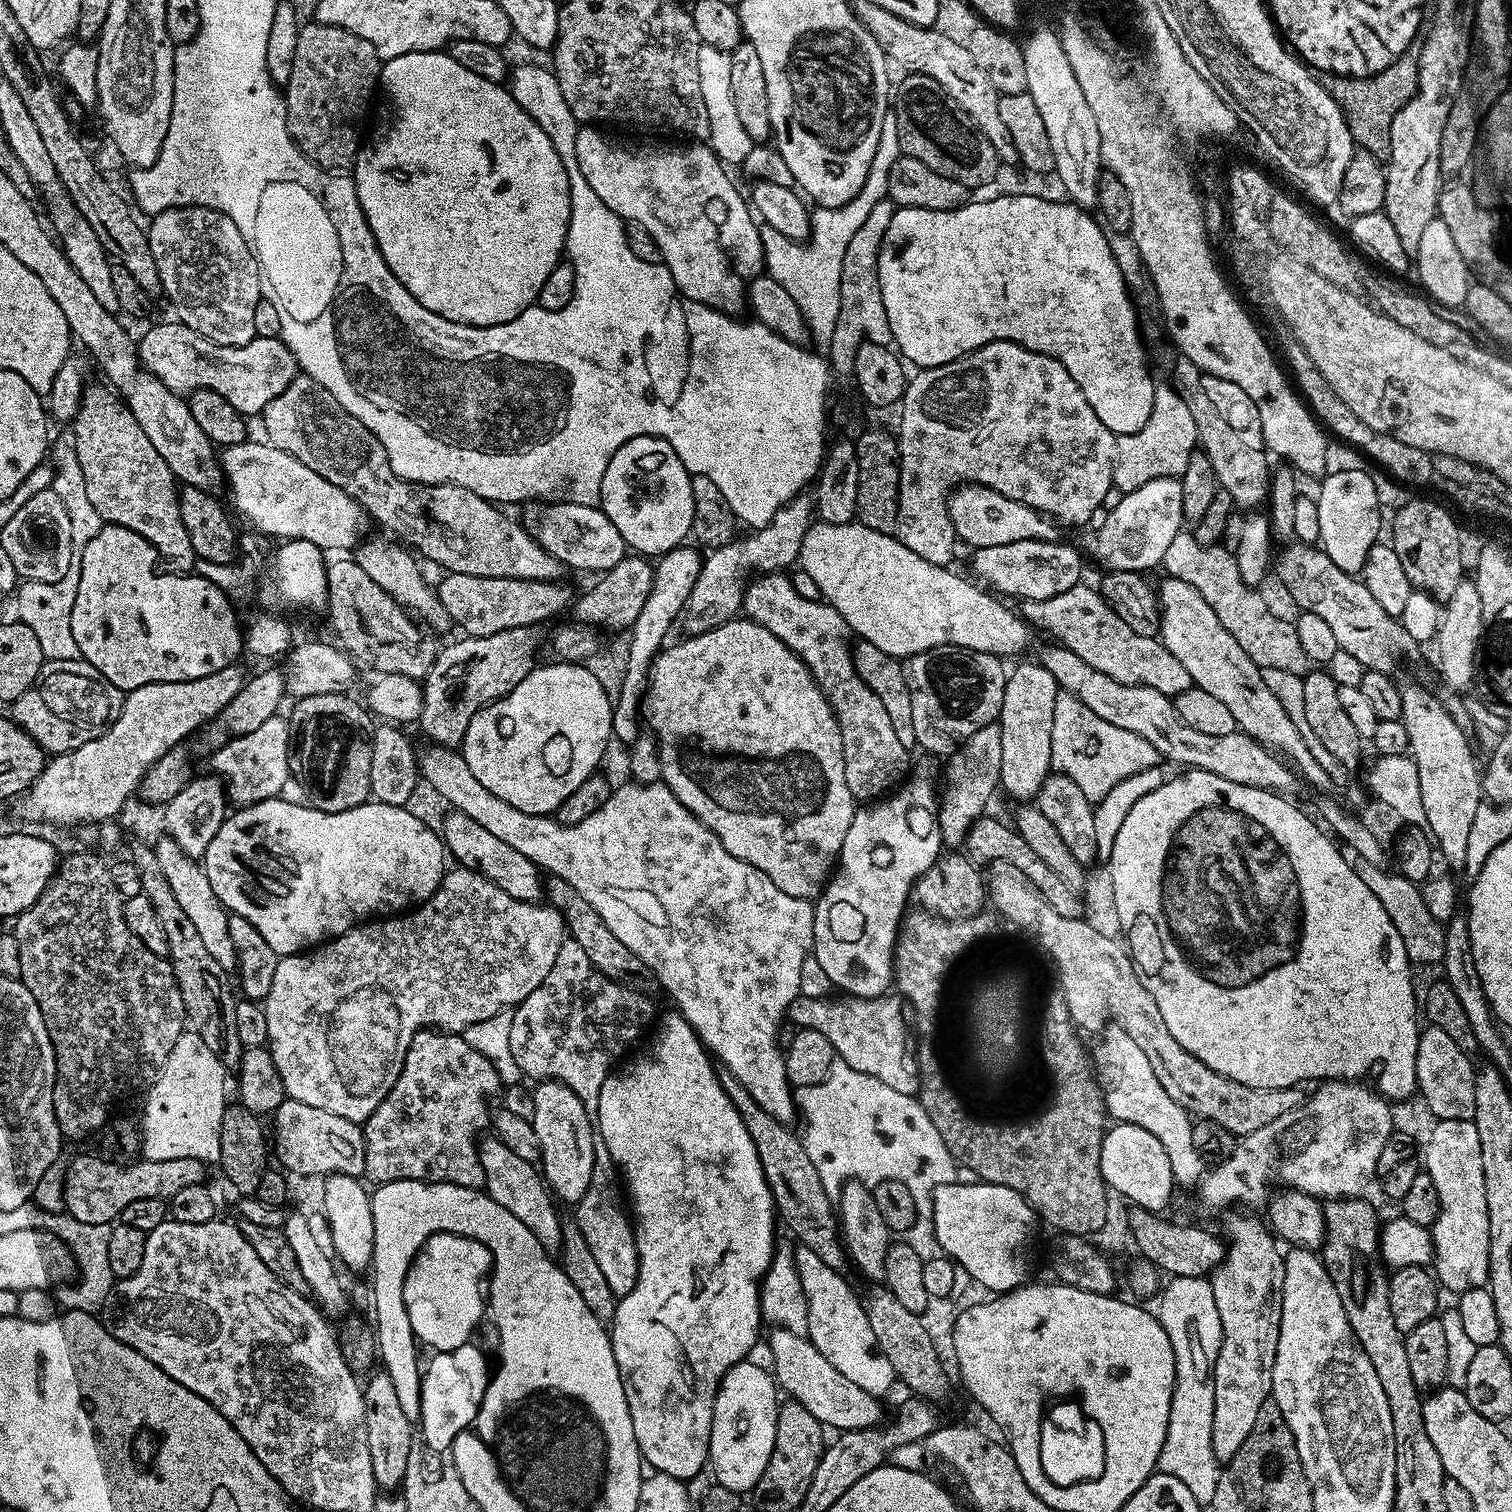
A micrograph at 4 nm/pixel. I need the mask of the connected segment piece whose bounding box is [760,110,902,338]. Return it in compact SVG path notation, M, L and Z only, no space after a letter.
M890 110L882 120L882 134L870 174L862 190L858 190L858 194L850 198L850 202L846 202L840 208L817 207L811 213L812 233L806 243L794 241L786 234L780 234L769 227L765 227L760 233L764 243L767 275L773 276L779 284L786 286L786 290L792 293L794 302L798 302L802 314L808 320L813 337L831 338L834 334L834 326L838 322L842 258L846 258L846 246L850 246L850 238L854 238L858 226L866 222L870 210L874 210L874 202L880 202L888 196L890 170L901 155L898 118L895 111Z

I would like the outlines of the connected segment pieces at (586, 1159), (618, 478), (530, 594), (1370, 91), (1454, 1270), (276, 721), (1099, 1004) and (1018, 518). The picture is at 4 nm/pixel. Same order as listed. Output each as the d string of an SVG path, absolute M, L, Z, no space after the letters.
M557 1080L537 1083L531 1089L534 1098L534 1114L531 1122L534 1134L538 1134L542 1175L553 1197L565 1200L569 1206L580 1203L590 1186L590 1174L594 1174L594 1124L584 1103L565 1084Z
M639 436L630 438L610 458L606 474L602 474L599 507L607 518L618 528L618 533L625 540L633 553L645 558L659 558L671 548L679 548L689 539L694 522L694 494L692 493L692 476L678 458L678 454L668 441L660 436Z
M448 572L434 588L449 621L461 628L464 636L489 636L502 630L544 626L547 620L569 611L574 592L560 580L519 580L486 578L474 574Z
M1384 71L1369 79L1352 79L1351 76L1325 75L1324 88L1328 96L1344 111L1343 123L1352 136L1356 148L1365 148L1375 154L1388 151L1388 134L1392 116L1408 99L1409 89L1396 88L1396 80L1391 71Z
M1436 1120L1428 1145L1424 1148L1423 1171L1433 1179L1438 1192L1440 1213L1430 1227L1434 1257L1434 1275L1454 1294L1471 1288L1483 1288L1488 1282L1488 1251L1490 1250L1490 1218L1486 1214L1486 1178L1482 1174L1482 1142L1478 1142L1478 1126L1471 1120Z
M283 715L270 717L258 730L233 736L228 743L219 745L212 756L211 771L227 787L227 799L236 806L274 800L281 795L284 783L290 780L288 767L288 722Z
M1000 866L993 872L996 873L986 880L991 907L1021 933L1032 932L1048 958L1058 957L1054 966L1064 973L1061 978L1064 987L1061 989L1065 991L1073 1024L1079 1029L1089 1028L1099 1033L1106 1024L1104 1016L1109 1016L1115 1027L1126 1030L1126 1034L1142 1046L1146 1058L1150 1058L1150 1066L1154 1066L1154 1075L1158 1077L1158 1082L1162 1082L1162 1090L1166 1090L1178 1106L1185 1108L1193 1117L1218 1122L1218 1126L1226 1126L1226 1130L1243 1138L1254 1130L1270 1126L1274 1118L1282 1118L1282 1114L1304 1103L1306 1096L1300 1093L1299 1087L1246 1086L1210 1070L1206 1062L1182 1050L1182 1046L1174 1042L1174 1034L1166 1030L1166 1022L1162 1022L1158 1005L1154 1003L1154 998L1150 998L1150 990L1142 986L1131 955L1119 939L1111 940L1106 933L1087 924L1087 919L1062 918L1062 914L1058 914L1058 910L1054 910L1054 906L1050 906L1050 902L1046 902L1046 898L1042 898L1042 894L1038 894L1038 890L1029 886L1012 868Z
M965 484L957 487L948 497L948 513L950 522L954 522L956 539L961 545L969 544L969 549L989 548L990 546L1006 546L1006 542L1026 542L1027 540L1057 539L1057 525L1049 517L1034 511L1022 502L1014 502L994 490L981 484Z

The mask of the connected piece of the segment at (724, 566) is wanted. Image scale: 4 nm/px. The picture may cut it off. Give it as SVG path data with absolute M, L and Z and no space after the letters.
M801 494L793 498L790 503L778 510L774 518L764 528L757 528L752 536L741 535L739 538L731 540L729 544L723 544L720 548L711 549L703 557L698 574L698 582L694 582L694 590L690 590L690 598L686 602L682 613L682 625L684 624L685 633L688 636L697 636L703 632L714 630L722 626L727 620L737 619L738 613L742 608L746 579L744 574L767 574L788 570L788 567L795 565L800 559L802 548L802 538L806 538L806 530L814 523L814 500L811 495Z

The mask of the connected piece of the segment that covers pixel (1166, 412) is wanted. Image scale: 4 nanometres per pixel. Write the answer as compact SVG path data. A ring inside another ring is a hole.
M1157 387L1154 394L1154 406L1146 426L1134 434L1116 437L1116 461L1112 482L1115 489L1122 494L1138 490L1151 479L1177 477L1186 470L1190 454L1198 448L1194 418L1175 387Z

